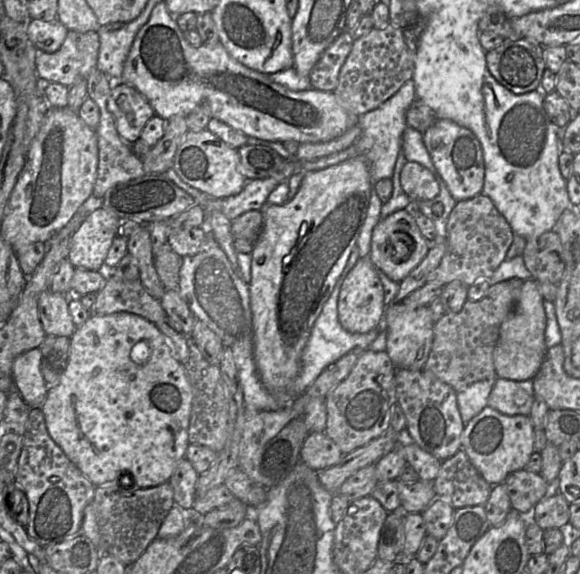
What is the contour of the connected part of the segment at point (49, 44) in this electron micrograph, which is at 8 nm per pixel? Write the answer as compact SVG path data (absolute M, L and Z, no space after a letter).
M30 19L27 33L34 46L45 53L54 53L60 49L69 32L58 19L43 21Z

